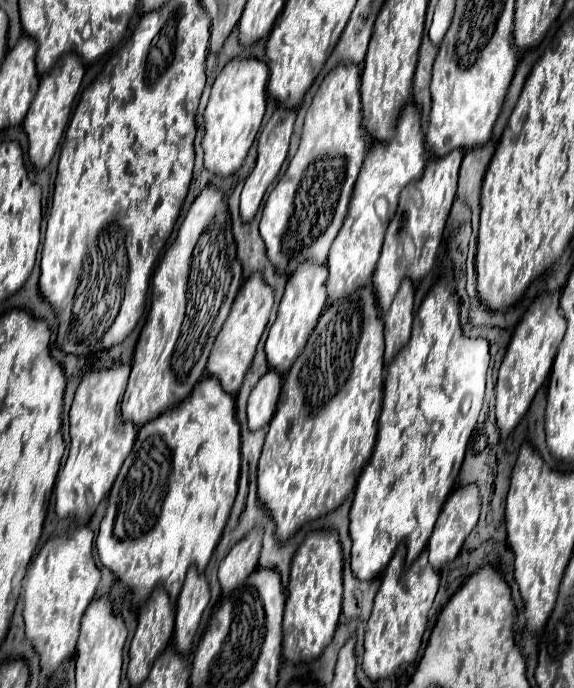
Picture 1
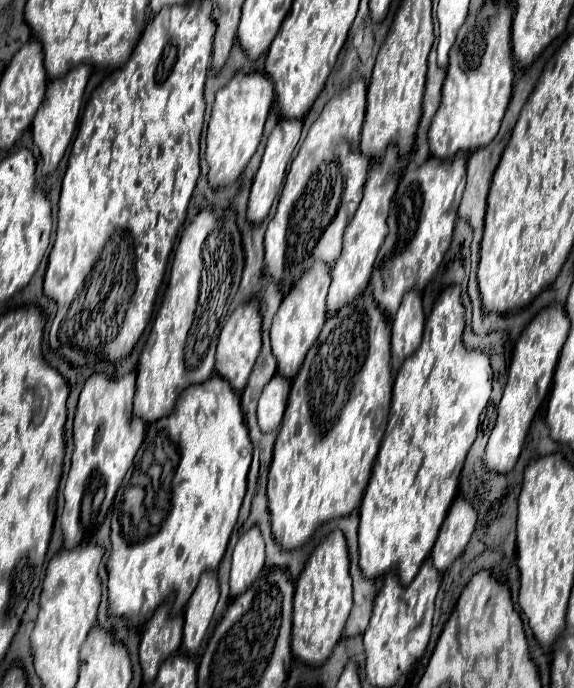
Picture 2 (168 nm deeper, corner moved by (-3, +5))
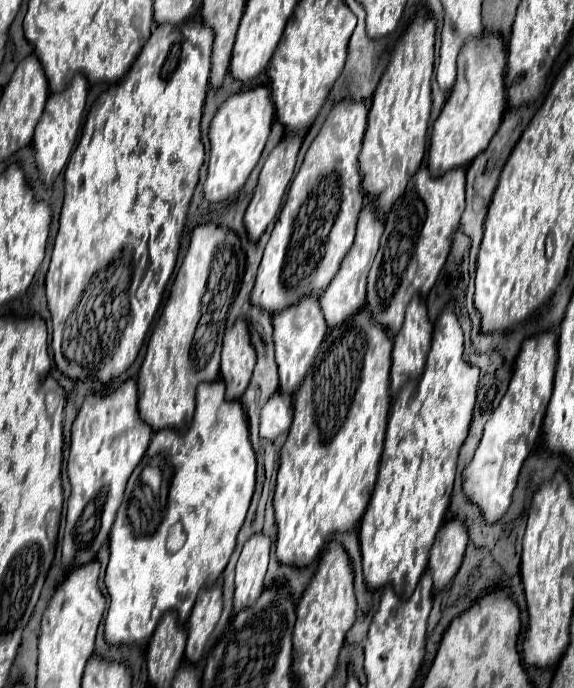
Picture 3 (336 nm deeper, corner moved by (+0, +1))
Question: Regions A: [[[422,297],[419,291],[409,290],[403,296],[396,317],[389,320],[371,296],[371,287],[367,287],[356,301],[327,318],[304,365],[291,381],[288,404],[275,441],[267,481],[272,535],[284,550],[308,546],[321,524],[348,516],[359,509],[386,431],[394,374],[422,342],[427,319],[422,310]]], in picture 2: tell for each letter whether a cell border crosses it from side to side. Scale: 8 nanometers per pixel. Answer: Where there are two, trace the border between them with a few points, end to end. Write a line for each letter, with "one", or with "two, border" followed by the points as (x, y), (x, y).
A: two, border (392, 320), (390, 323), (390, 366), (394, 373)

